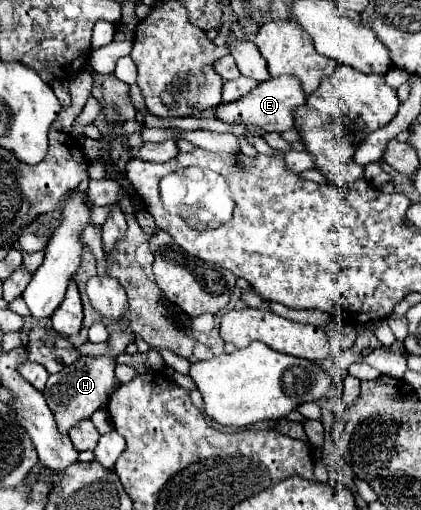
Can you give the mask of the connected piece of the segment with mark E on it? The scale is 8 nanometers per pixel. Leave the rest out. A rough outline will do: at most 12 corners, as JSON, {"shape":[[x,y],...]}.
{"shape":[[292,75],[260,83],[234,103],[214,109],[226,125],[264,131],[294,127],[306,103]]}

